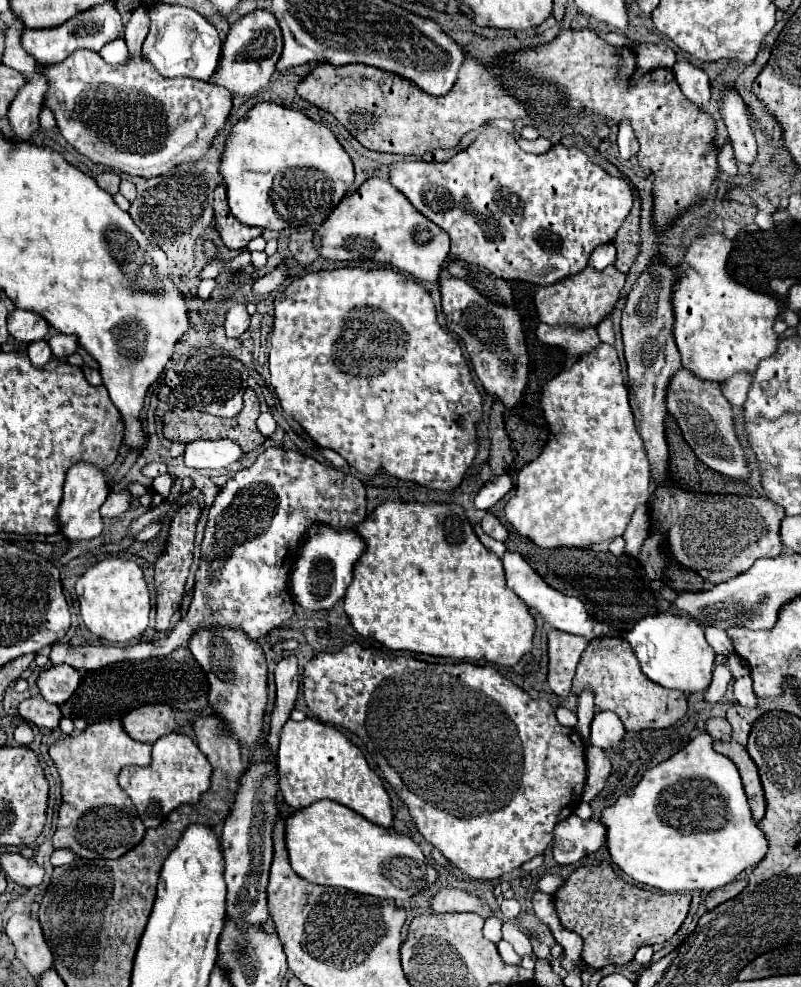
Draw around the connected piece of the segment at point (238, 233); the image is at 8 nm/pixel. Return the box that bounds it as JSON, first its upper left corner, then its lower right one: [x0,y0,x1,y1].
[214,184,264,250]

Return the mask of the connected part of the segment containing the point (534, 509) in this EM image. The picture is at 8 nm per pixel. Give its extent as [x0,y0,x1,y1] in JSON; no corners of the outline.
[504,344,650,548]

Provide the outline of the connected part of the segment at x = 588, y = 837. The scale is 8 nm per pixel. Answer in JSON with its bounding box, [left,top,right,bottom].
[554,814,606,866]

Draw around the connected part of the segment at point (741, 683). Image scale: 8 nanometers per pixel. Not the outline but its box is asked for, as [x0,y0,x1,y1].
[734,676,756,706]

